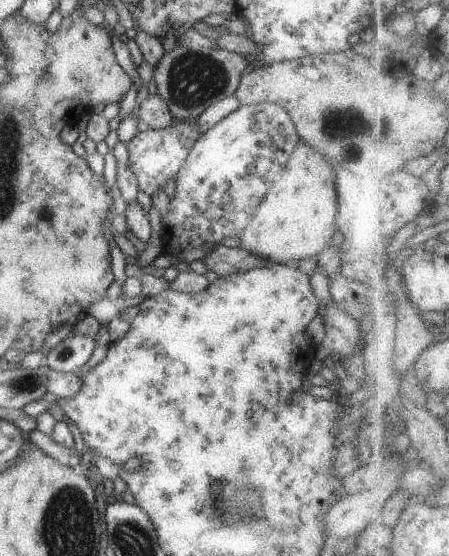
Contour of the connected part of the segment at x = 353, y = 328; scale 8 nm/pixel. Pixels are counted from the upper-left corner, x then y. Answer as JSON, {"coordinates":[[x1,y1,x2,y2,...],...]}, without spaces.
{"coordinates":[[327,303,319,307,318,314,323,316,326,334,319,346,317,358,324,360,329,354,348,357,358,355,363,348,363,338,359,322,352,318,337,303]]}

